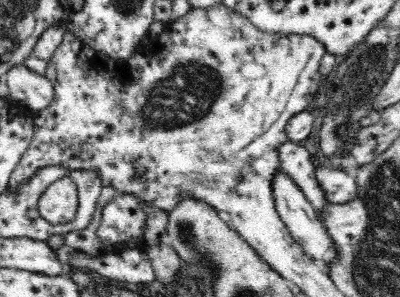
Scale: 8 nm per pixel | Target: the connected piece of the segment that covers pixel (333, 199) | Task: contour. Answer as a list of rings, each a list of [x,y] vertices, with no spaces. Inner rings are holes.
[[[317,166],[316,177],[331,204],[347,204],[357,198],[359,187],[354,174]]]

